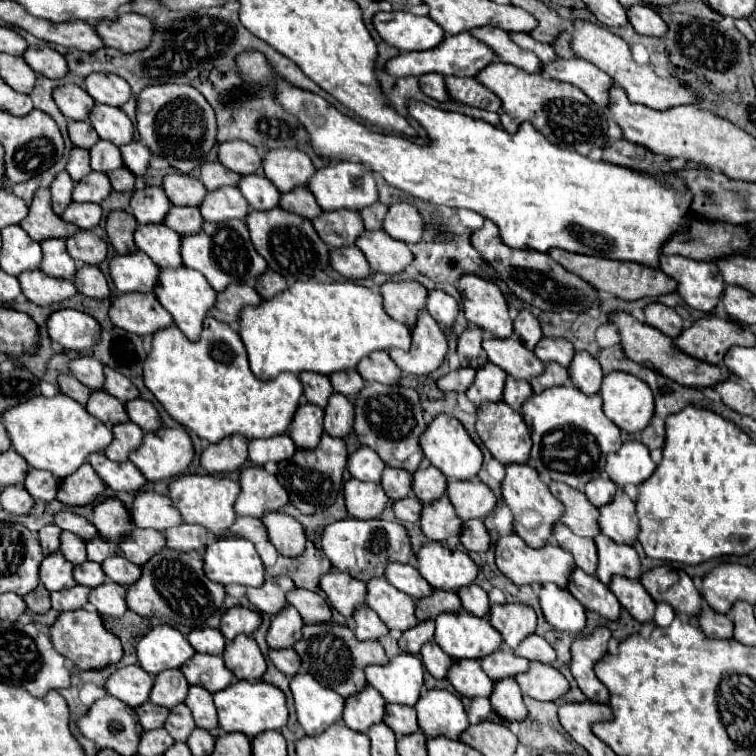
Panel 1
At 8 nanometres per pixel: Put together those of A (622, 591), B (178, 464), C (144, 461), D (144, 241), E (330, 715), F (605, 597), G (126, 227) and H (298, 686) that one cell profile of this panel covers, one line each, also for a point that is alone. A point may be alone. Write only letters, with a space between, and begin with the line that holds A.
A
B C
D
E H
F
G

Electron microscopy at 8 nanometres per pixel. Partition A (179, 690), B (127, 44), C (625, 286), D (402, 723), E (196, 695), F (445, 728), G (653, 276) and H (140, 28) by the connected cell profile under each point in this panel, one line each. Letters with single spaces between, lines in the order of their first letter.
A
B H
C G
D
E
F

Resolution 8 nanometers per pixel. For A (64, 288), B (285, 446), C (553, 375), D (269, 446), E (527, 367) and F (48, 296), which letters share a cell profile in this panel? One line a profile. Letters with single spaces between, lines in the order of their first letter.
A F
B D
C
E

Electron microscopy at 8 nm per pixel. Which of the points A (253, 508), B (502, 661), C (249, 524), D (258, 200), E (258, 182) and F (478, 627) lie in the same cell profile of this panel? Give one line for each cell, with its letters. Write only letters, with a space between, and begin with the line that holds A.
A
B
C
D E
F

